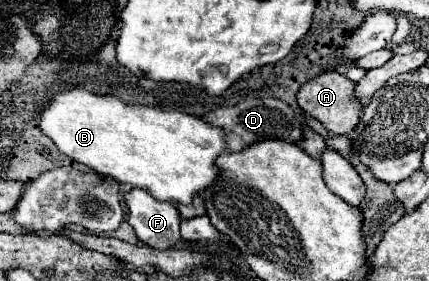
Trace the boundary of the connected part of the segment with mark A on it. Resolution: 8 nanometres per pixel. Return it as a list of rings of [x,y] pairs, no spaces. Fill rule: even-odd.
[[[327,71],[327,73],[321,73],[313,79],[309,79],[297,93],[297,103],[299,107],[315,117],[317,121],[321,121],[331,133],[337,133],[337,135],[347,135],[351,133],[359,121],[361,121],[361,113],[363,113],[363,105],[361,101],[357,101],[355,97],[355,83],[349,81],[345,75],[337,73],[337,71]]]

